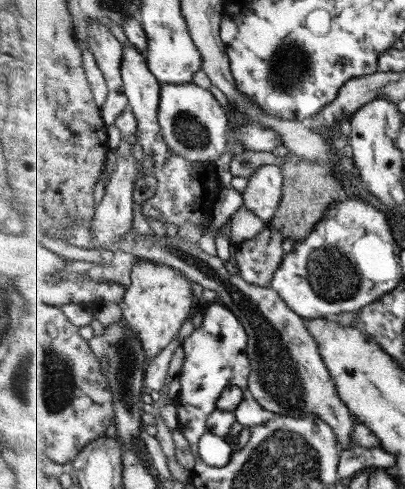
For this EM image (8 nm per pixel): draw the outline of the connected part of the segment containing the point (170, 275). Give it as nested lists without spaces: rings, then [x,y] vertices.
[[[134,262],[132,266],[131,284],[120,308],[128,328],[140,336],[148,363],[160,356],[178,338],[182,325],[196,309],[192,285],[185,278],[184,273],[167,264],[156,266],[150,262]]]

